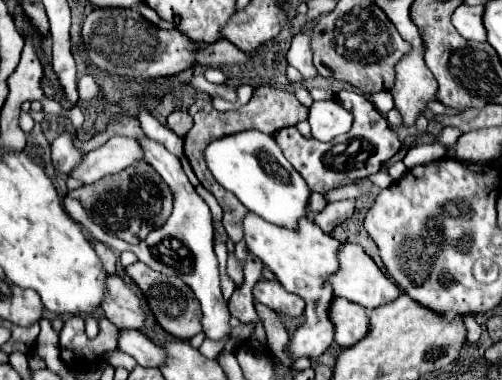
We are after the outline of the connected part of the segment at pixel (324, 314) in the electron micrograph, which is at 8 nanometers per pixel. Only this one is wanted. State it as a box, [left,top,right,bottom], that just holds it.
[243,214,341,358]

